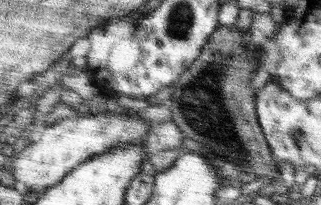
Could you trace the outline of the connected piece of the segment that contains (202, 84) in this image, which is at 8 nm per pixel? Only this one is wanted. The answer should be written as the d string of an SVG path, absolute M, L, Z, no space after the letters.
M218 25L195 61L173 83L174 93L172 94L173 105L171 105L171 109L173 109L173 121L181 127L179 130L183 131L183 134L189 135L189 139L203 143L209 152L235 163L239 169L252 174L255 181L263 179L265 183L269 184L275 178L279 164L272 155L262 129L257 123L252 81L259 71L257 69L257 64L259 64L257 50L259 48L251 41L251 37L249 30L240 33L234 25L231 27Z

